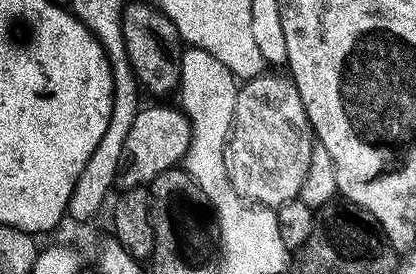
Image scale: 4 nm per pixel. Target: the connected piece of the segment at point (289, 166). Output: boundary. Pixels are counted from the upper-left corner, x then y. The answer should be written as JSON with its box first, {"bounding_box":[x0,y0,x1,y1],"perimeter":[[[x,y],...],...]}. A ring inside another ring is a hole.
{"bounding_box":[225,70,315,210],"perimeter":[[[266,70],[262,72],[260,76],[244,81],[237,89],[235,106],[233,107],[233,127],[229,129],[229,142],[225,145],[225,173],[229,179],[229,184],[237,191],[243,201],[276,210],[289,200],[295,200],[300,197],[301,187],[307,178],[307,166],[311,166],[311,150],[313,149],[315,140],[311,135],[310,129],[306,127],[309,119],[305,113],[303,102],[299,98],[299,90],[295,86],[295,82],[288,75],[282,74],[282,76],[276,76],[273,72],[276,71]]]}

